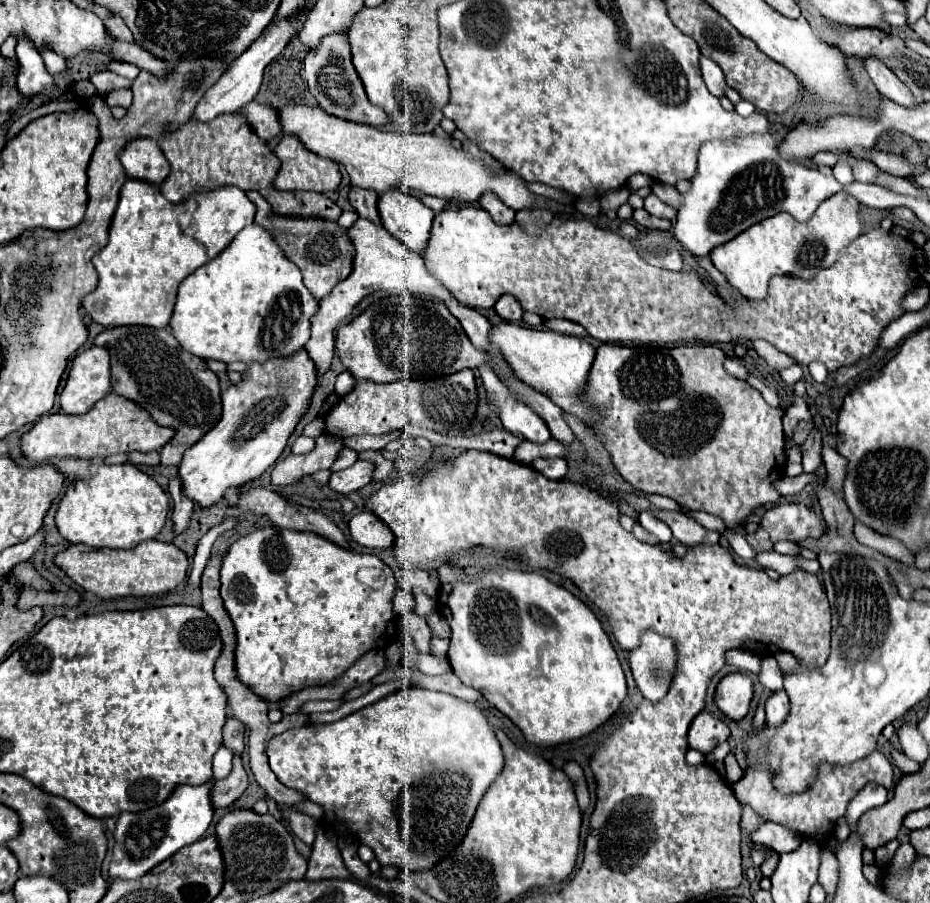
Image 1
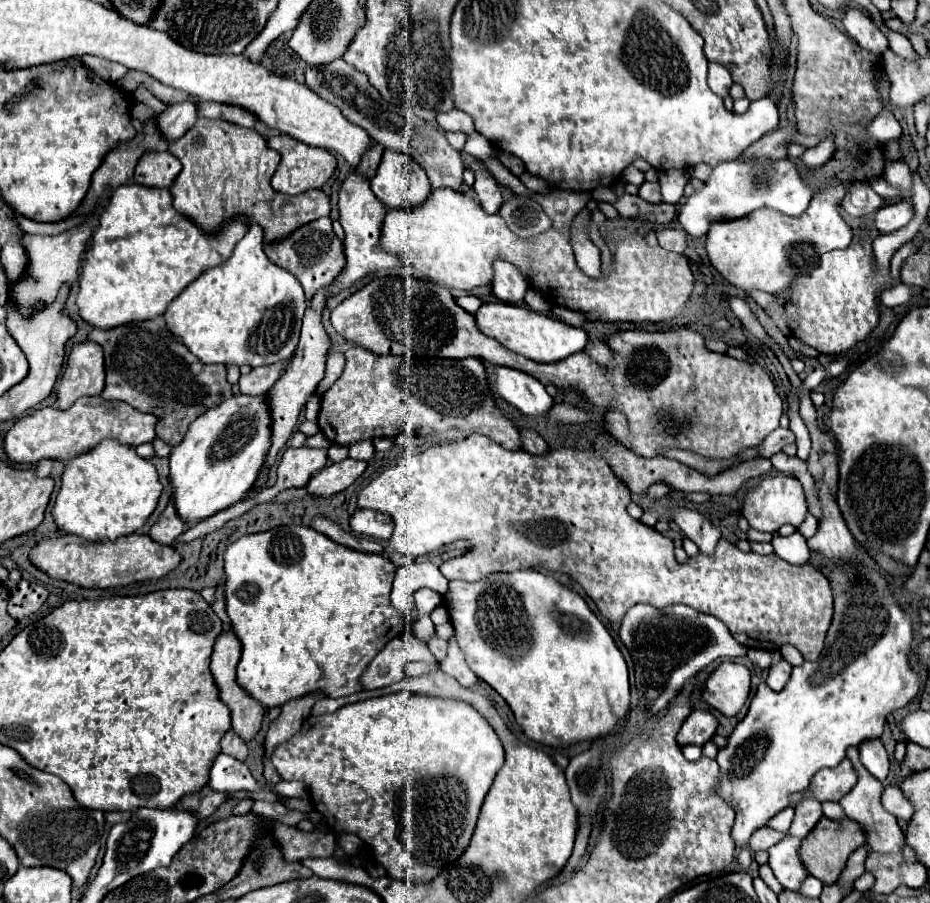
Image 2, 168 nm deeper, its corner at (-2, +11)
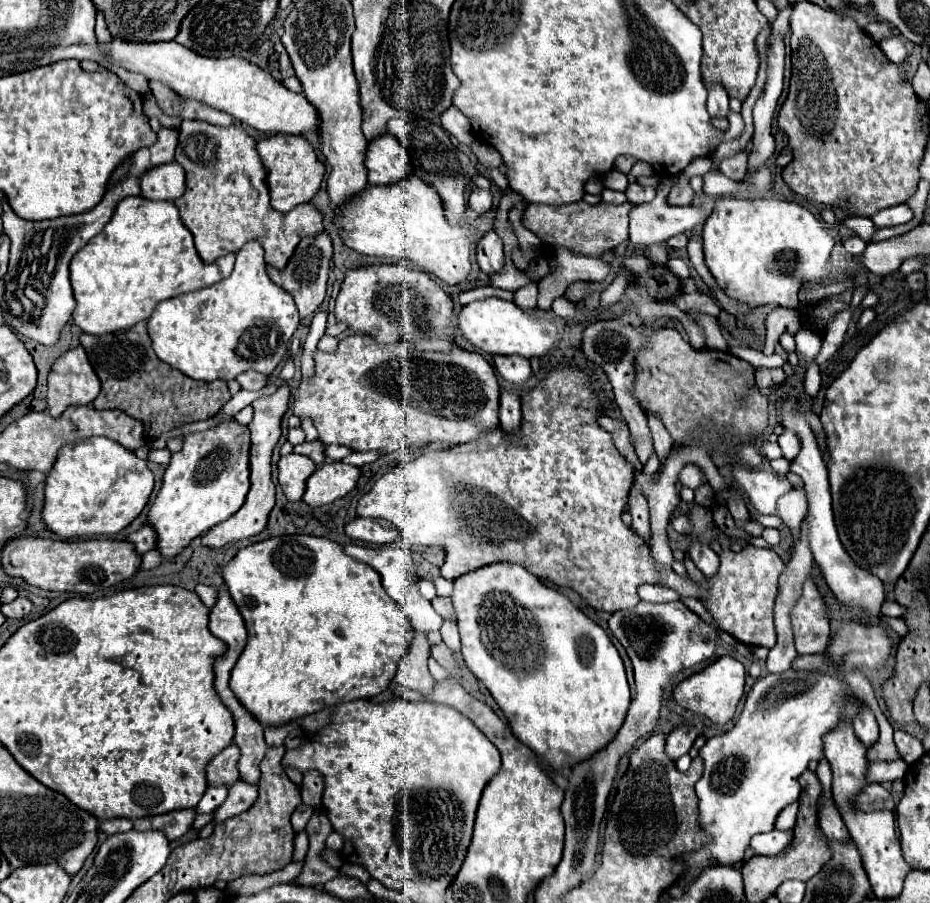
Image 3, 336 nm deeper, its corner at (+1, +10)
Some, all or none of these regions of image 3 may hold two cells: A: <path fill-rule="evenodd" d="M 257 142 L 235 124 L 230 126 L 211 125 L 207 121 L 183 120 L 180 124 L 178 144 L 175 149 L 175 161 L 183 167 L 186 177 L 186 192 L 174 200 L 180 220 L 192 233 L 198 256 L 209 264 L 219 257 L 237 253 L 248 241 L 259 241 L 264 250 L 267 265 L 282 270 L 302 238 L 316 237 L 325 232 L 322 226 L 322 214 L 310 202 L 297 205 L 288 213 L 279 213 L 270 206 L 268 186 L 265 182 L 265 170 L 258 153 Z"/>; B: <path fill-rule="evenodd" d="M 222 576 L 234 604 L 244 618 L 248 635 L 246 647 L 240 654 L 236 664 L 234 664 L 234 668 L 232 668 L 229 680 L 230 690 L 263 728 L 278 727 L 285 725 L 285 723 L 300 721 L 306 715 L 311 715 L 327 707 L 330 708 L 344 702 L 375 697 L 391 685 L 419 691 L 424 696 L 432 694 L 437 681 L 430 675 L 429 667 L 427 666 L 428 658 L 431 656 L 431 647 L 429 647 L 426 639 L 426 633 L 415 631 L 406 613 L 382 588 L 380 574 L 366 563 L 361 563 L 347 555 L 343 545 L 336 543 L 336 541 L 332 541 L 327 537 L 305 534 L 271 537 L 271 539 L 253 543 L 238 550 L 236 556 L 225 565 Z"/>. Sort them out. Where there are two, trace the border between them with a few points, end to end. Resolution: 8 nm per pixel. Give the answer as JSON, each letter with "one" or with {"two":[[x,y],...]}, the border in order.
{"A":"one","B":{"two":[[415,631],[406,653],[397,665],[393,680],[394,684]]}}

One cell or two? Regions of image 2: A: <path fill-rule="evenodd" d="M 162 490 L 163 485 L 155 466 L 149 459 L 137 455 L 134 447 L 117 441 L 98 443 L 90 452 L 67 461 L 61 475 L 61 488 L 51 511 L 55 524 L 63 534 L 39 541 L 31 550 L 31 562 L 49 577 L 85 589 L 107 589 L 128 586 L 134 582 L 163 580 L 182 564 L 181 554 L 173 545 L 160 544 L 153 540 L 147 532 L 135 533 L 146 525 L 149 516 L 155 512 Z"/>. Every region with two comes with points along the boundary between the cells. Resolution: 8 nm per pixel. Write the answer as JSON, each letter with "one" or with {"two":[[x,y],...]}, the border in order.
{"A":{"two":[[63,533],[74,533],[90,540],[115,539],[121,535],[134,533]]}}

